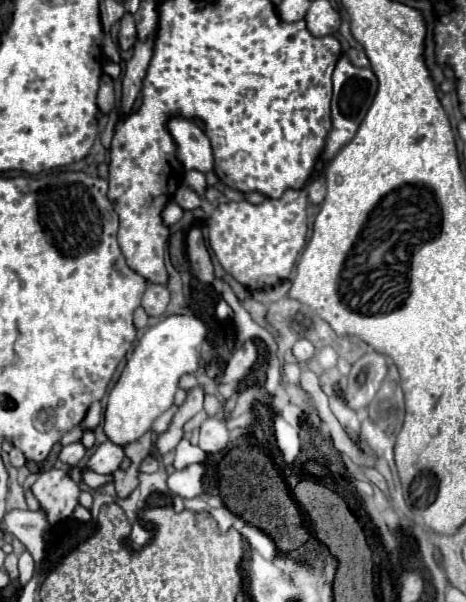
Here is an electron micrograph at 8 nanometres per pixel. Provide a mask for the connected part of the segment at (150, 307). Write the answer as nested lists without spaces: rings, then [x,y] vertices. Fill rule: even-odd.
[[[149,284],[147,286],[147,290],[145,290],[145,294],[143,294],[143,302],[141,302],[141,306],[145,308],[145,312],[149,314],[149,316],[163,316],[163,312],[165,312],[165,308],[167,308],[167,304],[169,304],[169,290],[167,290],[167,286],[163,286],[163,284]]]

